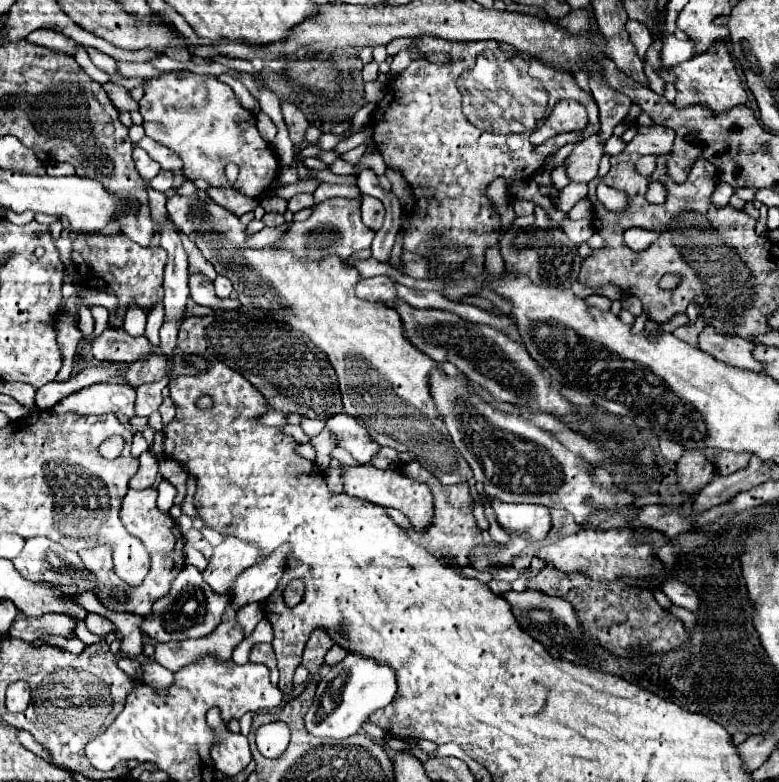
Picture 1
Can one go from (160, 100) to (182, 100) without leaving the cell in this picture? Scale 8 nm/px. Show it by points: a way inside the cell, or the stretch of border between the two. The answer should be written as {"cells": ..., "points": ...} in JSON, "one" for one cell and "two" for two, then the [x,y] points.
{"cells":"one","points":[[171,100]]}

